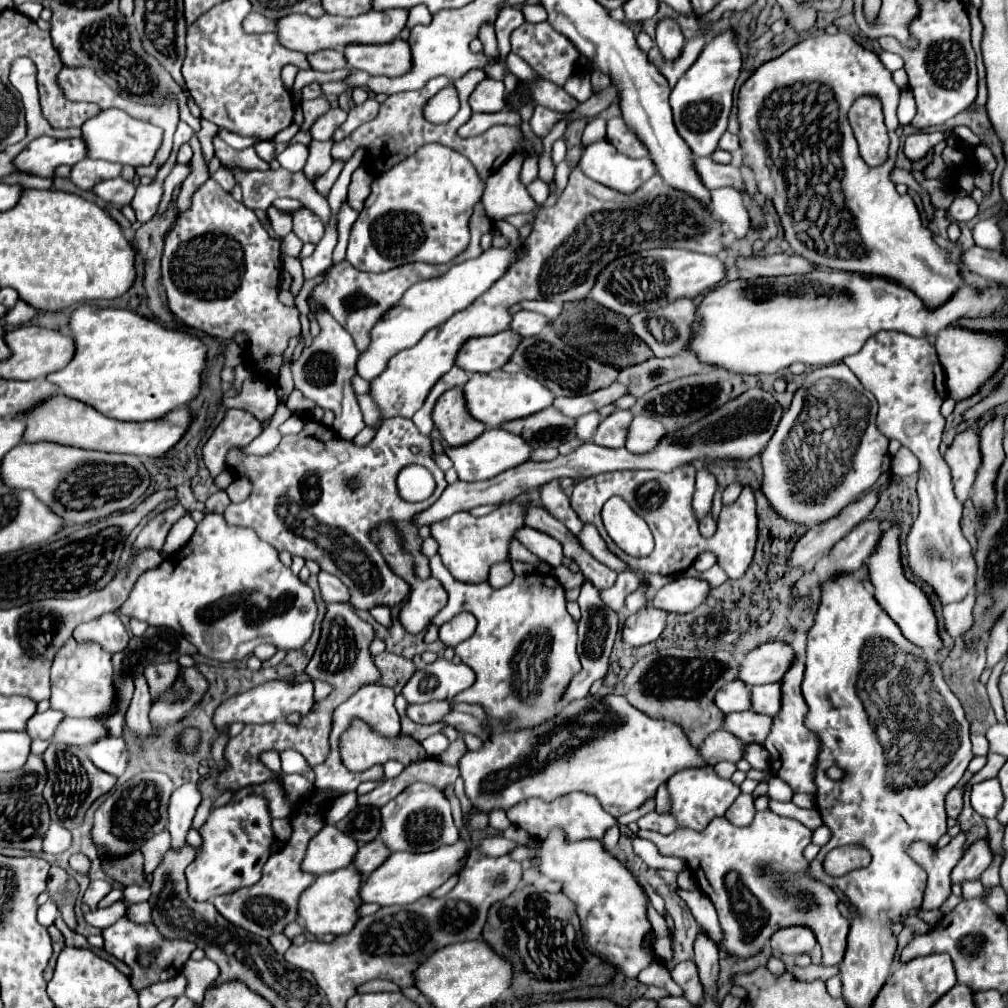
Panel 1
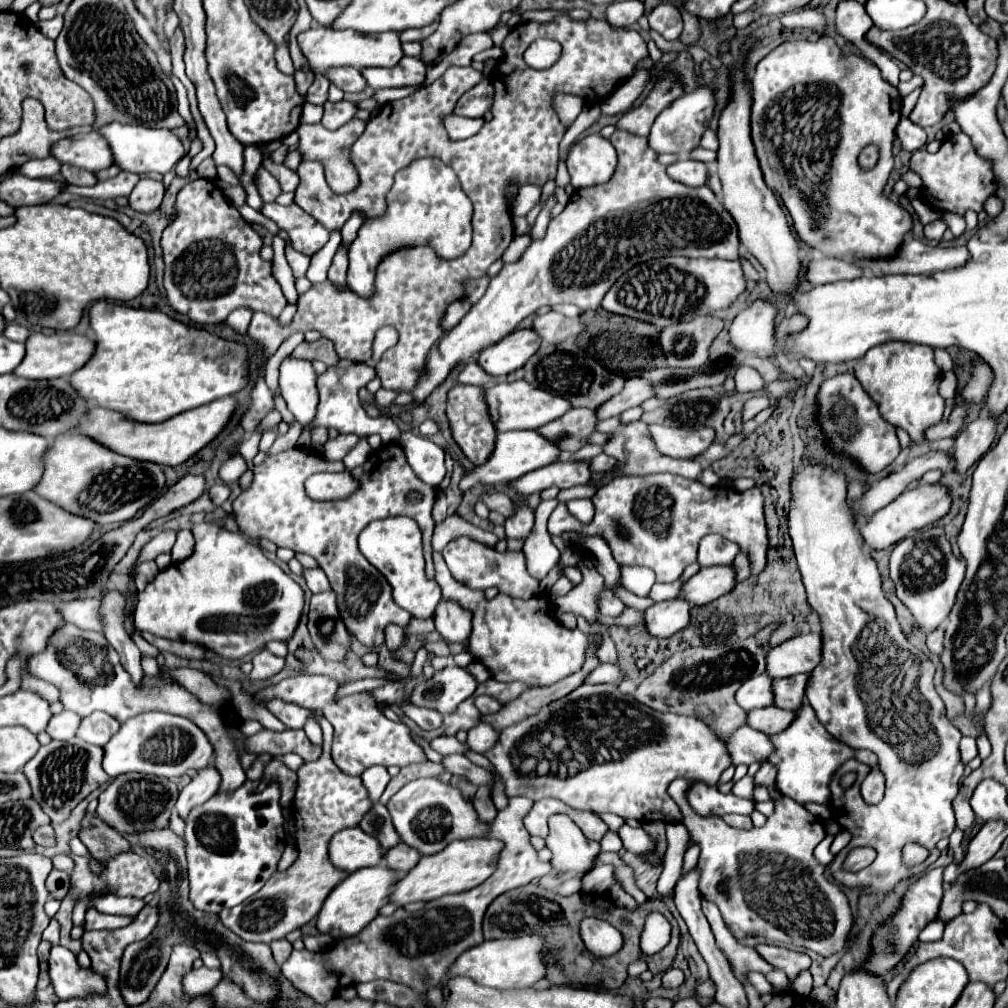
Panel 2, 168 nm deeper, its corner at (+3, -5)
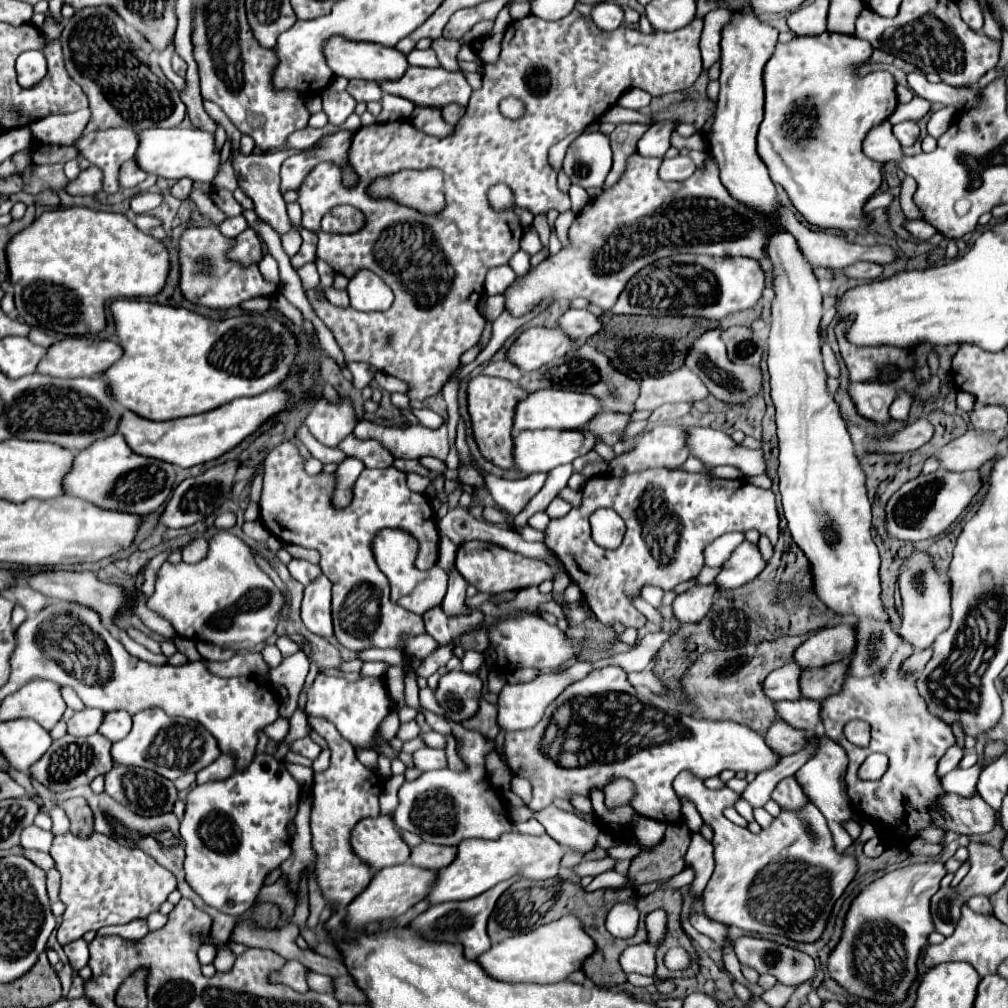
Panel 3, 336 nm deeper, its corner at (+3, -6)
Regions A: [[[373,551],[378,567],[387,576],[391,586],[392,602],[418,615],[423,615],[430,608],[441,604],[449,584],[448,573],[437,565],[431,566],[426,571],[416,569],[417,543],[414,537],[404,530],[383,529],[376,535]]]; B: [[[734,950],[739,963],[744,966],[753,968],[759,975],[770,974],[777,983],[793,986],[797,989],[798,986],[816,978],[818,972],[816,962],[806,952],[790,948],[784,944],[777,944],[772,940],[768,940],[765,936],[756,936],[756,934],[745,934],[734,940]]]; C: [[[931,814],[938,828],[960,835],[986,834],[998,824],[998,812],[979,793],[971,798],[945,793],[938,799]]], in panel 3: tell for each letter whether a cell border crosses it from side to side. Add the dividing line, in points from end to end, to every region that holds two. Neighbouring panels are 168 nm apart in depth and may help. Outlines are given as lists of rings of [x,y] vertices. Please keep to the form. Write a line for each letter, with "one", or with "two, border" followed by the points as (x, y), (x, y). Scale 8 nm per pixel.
A: one
B: one
C: one

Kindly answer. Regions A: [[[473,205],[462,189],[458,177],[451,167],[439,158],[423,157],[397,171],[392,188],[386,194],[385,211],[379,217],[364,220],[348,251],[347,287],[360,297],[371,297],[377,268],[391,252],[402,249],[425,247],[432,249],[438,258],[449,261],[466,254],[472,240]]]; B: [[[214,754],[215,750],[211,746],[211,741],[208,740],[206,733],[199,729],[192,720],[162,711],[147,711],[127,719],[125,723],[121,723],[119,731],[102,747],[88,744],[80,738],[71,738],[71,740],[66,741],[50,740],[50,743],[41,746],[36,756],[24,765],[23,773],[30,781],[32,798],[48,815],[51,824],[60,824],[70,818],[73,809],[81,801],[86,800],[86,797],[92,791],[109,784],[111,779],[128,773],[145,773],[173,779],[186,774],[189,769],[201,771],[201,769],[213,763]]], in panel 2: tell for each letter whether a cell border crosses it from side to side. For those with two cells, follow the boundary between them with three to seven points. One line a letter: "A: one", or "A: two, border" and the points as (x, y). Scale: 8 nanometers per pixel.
A: one
B: two, border (102, 747), (101, 767), (111, 778)

